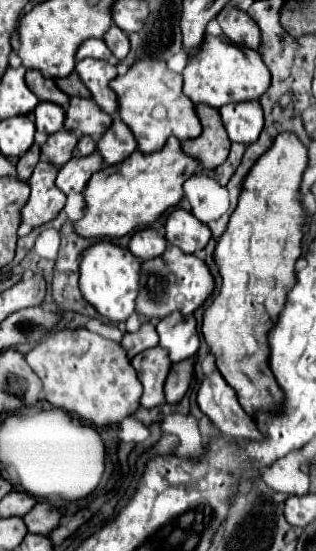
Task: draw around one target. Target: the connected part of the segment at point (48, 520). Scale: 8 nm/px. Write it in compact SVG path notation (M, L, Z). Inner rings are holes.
M37 502L35 508L23 516L27 528L31 534L51 534L57 526L59 526L59 520L61 520L61 512L49 504L49 502Z

